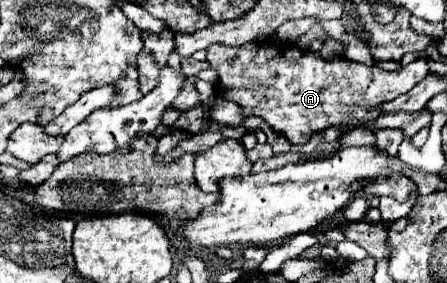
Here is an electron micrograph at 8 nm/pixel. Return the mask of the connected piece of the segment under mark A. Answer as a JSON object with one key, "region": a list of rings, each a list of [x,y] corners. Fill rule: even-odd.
{"region":[[[244,43],[240,47],[210,45],[208,63],[218,71],[218,93],[244,107],[244,117],[262,117],[276,133],[286,135],[294,145],[308,143],[310,137],[330,125],[360,123],[376,119],[380,105],[408,93],[430,71],[428,61],[416,59],[398,71],[368,67],[350,59],[322,61],[318,53],[290,51],[294,45]],[[290,53],[296,53],[290,59]],[[290,115],[294,119],[290,119]]]}

